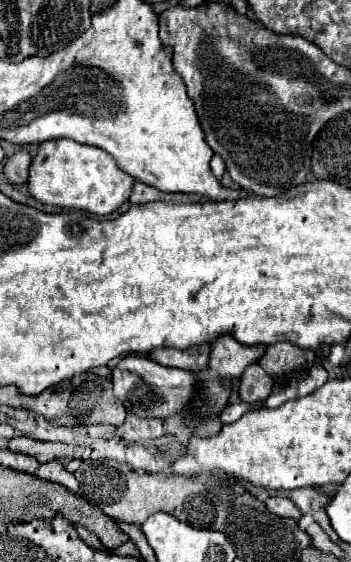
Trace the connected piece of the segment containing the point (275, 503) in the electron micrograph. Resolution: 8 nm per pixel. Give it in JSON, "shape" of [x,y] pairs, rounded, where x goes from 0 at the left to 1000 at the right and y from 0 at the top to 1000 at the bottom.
{"shape":[[[769,883],[758,890],[758,900],[769,911],[781,911],[786,918],[803,918],[803,922],[838,922],[838,925],[855,925],[860,922],[860,911],[843,904],[838,893],[826,893],[821,886],[809,883]]]}

